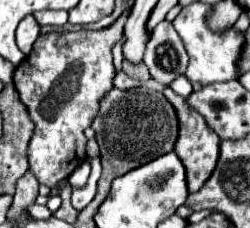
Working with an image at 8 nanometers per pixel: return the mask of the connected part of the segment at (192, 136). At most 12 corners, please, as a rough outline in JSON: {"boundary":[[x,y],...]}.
{"boundary":[[170,86],[162,92],[178,110],[174,152],[198,192],[214,172],[220,138],[202,114]]}

